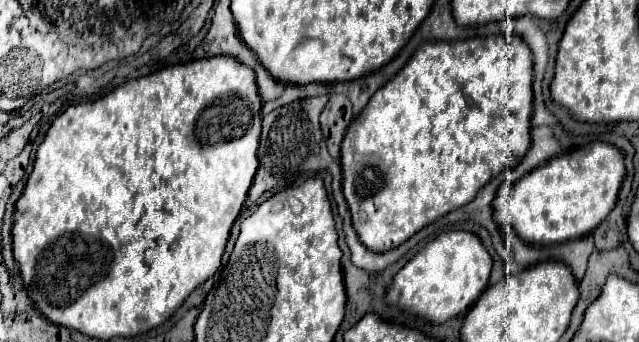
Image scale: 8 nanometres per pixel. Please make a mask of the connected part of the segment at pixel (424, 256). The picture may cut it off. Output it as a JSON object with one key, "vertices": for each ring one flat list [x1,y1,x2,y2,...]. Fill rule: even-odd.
{"vertices":[[444,232,398,270,386,292,386,304,426,318,432,324,442,324,466,312,480,298,488,284,490,268,492,258,476,234]]}

